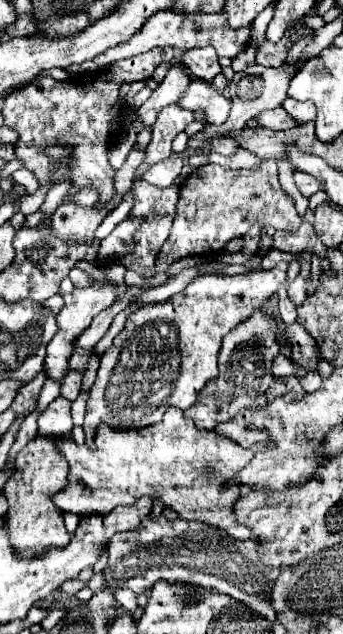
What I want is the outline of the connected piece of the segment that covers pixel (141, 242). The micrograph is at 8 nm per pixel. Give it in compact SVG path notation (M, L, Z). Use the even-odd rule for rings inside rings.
M142 180L134 184L134 206L130 210L130 216L142 218L142 224L134 234L136 248L132 252L124 254L122 262L124 262L124 266L128 266L136 274L140 274L142 278L152 278L156 272L156 260L158 260L160 248L170 234L170 226L172 226L172 220L176 214L176 202L178 202L178 186L158 188L148 182L142 182Z

